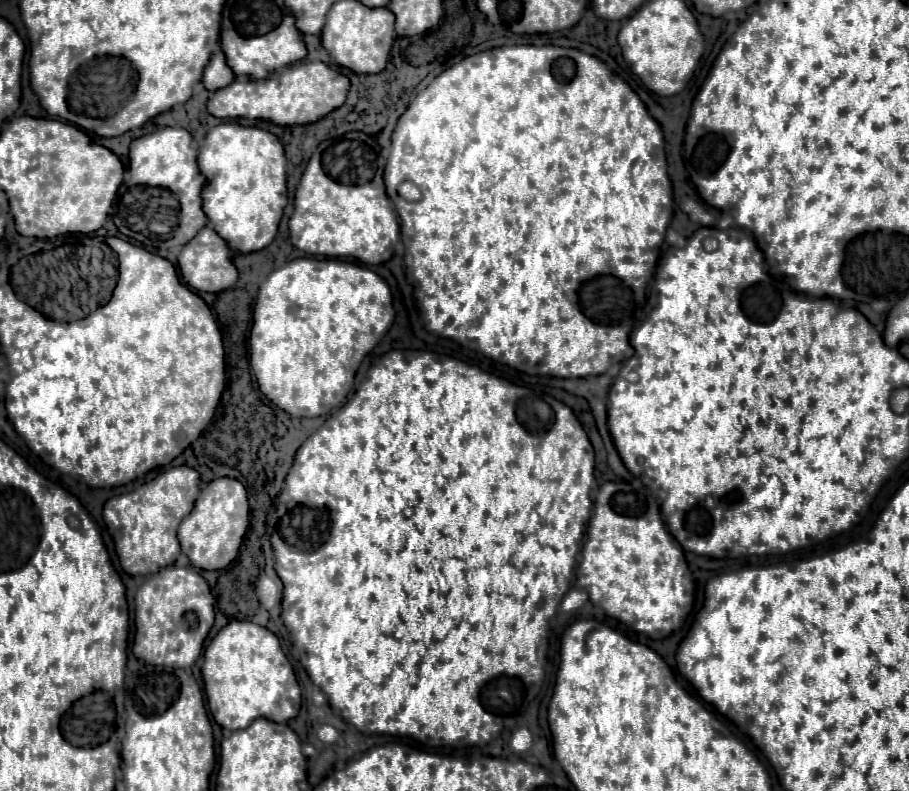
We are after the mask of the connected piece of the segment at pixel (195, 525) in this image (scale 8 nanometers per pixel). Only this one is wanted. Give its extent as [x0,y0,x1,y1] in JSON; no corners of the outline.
[178,477,248,571]

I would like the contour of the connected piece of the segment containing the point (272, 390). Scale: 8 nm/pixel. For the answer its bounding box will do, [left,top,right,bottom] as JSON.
[250,257,394,417]

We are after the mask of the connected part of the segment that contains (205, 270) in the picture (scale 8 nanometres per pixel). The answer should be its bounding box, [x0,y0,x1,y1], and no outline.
[178,227,238,293]

